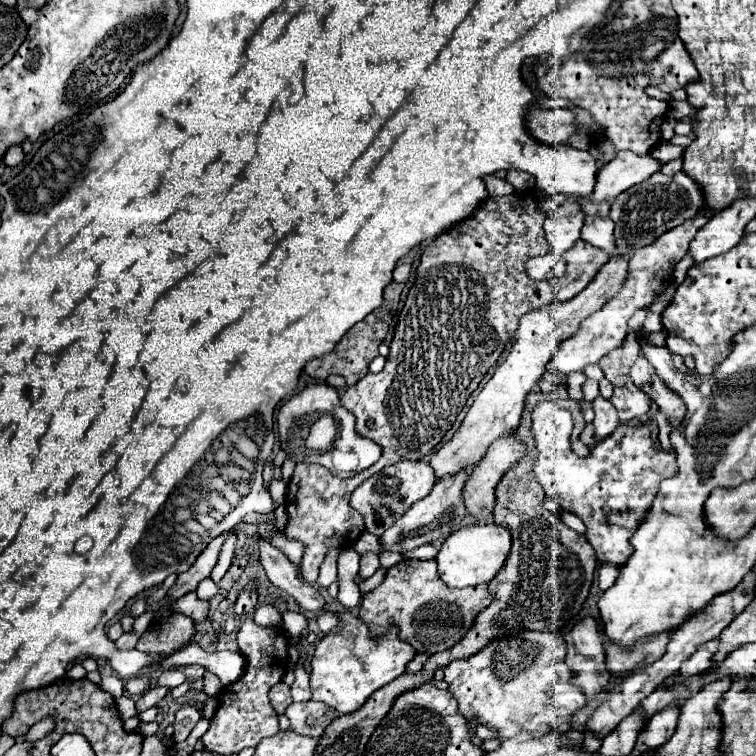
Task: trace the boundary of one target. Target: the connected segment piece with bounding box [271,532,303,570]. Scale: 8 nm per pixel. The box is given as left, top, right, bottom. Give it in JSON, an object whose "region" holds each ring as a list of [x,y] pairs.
{"region":[[[275,532],[275,536],[271,538],[271,544],[275,548],[279,548],[299,570],[301,566],[301,558],[303,558],[303,544],[293,542],[293,540],[283,540],[283,532]]]}

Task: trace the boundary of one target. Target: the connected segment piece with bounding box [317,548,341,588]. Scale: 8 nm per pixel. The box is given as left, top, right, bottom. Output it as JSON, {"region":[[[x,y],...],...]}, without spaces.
{"region":[[[341,548],[331,550],[331,556],[327,556],[327,560],[321,564],[321,572],[317,578],[317,584],[323,588],[329,588],[335,580],[337,580],[337,556],[339,556]]]}

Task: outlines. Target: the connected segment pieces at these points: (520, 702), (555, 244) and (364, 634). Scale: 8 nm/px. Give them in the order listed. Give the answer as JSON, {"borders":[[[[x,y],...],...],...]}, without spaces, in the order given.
{"borders":[[[[527,632],[511,640],[495,640],[483,652],[451,662],[445,668],[445,682],[459,702],[459,712],[465,718],[477,716],[501,740],[519,732],[531,732],[535,738],[549,730],[563,734],[569,730],[571,716],[587,704],[583,692],[569,682],[565,652],[565,640],[557,640],[557,634]]],[[[569,198],[555,212],[551,212],[545,222],[545,238],[551,244],[551,248],[559,254],[571,248],[579,240],[583,220],[585,214],[581,212],[579,202],[573,198]]],[[[339,612],[339,618],[339,626],[317,642],[311,660],[311,690],[313,700],[325,702],[339,714],[349,714],[359,710],[375,690],[399,678],[417,650],[399,638],[397,628],[389,628],[385,634],[375,636],[359,616]]]]}

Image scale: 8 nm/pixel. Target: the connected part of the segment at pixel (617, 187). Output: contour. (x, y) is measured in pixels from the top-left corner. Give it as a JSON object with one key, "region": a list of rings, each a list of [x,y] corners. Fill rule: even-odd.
{"region":[[[623,150],[599,170],[595,192],[589,198],[591,202],[603,202],[607,198],[615,198],[627,188],[651,178],[655,172],[661,170],[661,166],[663,162],[659,162],[651,154],[639,156],[635,152]]]}

